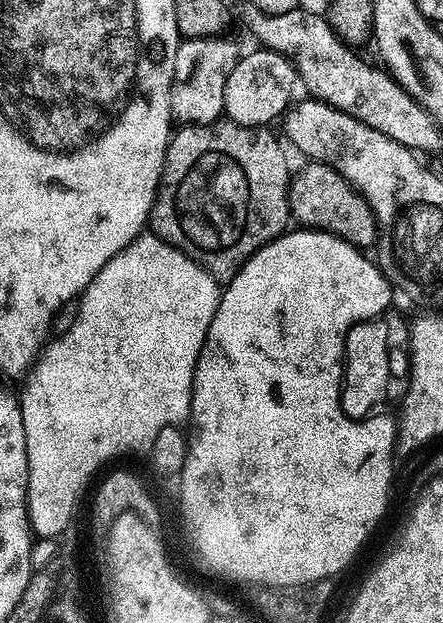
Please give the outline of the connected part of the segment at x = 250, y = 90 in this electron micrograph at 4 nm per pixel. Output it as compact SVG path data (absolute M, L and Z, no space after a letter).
M256 47L253 53L245 52L237 61L230 79L226 79L223 116L242 127L258 129L279 122L293 104L292 92L298 89L296 69L287 57L278 51Z

